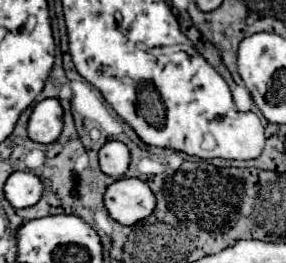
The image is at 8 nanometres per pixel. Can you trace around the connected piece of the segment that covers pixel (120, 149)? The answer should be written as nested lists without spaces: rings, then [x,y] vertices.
[[[117,140],[105,142],[99,150],[99,166],[107,176],[121,178],[129,166],[129,148]]]

